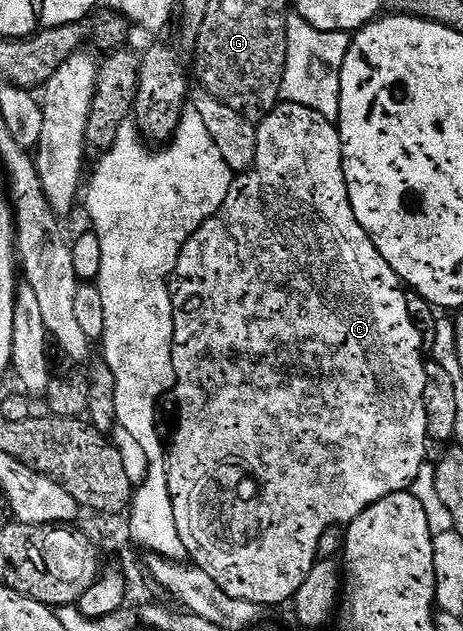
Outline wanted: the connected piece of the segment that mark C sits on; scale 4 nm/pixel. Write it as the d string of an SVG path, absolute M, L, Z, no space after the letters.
M282 100L272 109L263 120L256 122L257 126L257 146L255 147L255 163L246 173L238 173L234 176L231 183L231 191L227 191L227 199L223 207L211 219L207 219L187 239L183 251L177 260L177 266L173 268L171 278L171 292L173 294L173 366L175 367L175 394L177 393L177 430L173 433L173 446L170 444L167 449L167 464L169 467L169 490L173 496L173 506L175 507L175 527L179 527L179 539L183 539L188 560L197 565L231 599L243 599L247 603L255 603L262 607L268 605L281 605L292 602L299 587L303 587L303 579L311 571L311 567L319 559L317 548L319 547L319 535L327 531L327 527L332 525L348 526L367 507L379 503L379 499L387 499L387 495L406 492L412 486L413 480L419 475L419 471L427 463L425 457L425 445L429 441L427 431L427 411L425 410L425 363L426 354L422 350L422 343L419 331L415 329L415 323L411 321L410 312L407 311L406 290L403 282L397 276L396 271L379 255L375 243L363 231L359 219L355 219L355 211L351 207L351 199L347 191L347 183L343 175L343 155L341 154L341 131L334 122L323 119L319 111L311 111L311 107L303 107L299 103L291 103Z

